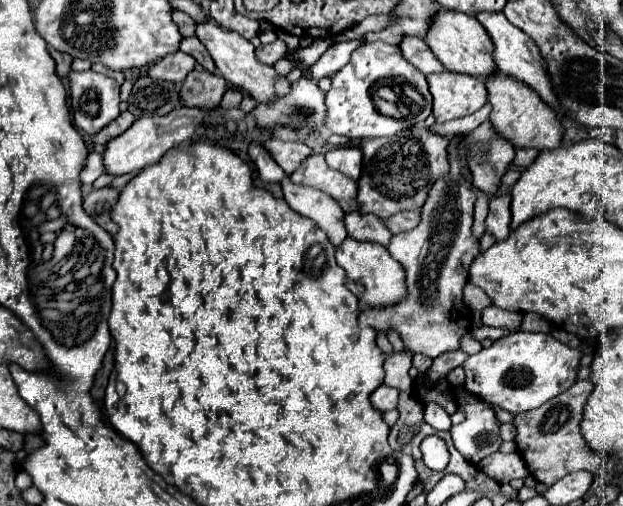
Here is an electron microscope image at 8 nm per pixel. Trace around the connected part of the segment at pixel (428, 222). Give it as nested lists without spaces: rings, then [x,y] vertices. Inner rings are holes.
[[[453,152],[449,174],[431,188],[431,194],[421,208],[421,224],[415,230],[393,236],[387,246],[391,256],[395,256],[407,272],[407,302],[401,302],[395,310],[383,310],[383,314],[363,310],[359,318],[361,326],[371,326],[375,330],[387,326],[387,332],[397,330],[411,352],[429,358],[457,350],[461,334],[472,326],[471,311],[463,302],[463,286],[469,278],[469,264],[479,254],[479,240],[471,234],[475,196],[459,172],[457,152]]]

